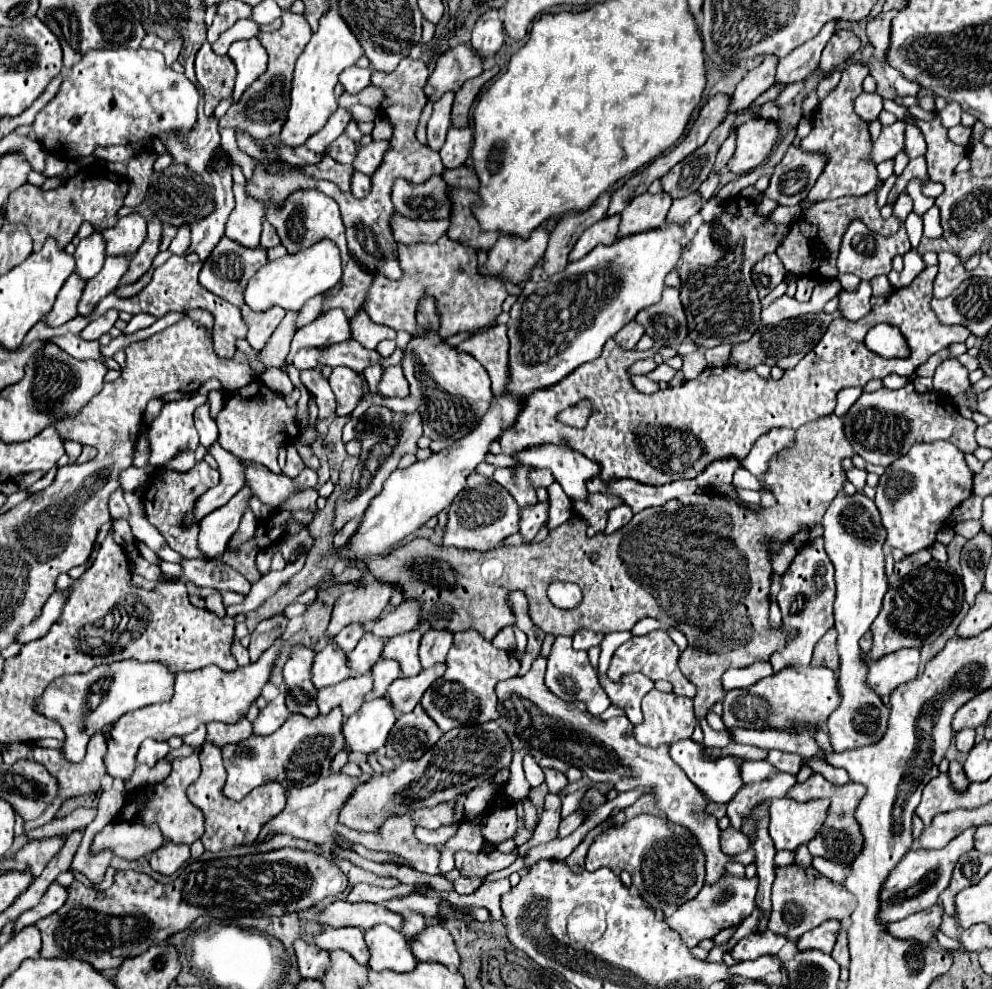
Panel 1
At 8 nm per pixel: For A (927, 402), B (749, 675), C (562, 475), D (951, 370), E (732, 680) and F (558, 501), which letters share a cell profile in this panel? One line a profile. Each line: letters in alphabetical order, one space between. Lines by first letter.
A
B E
C
D
F

